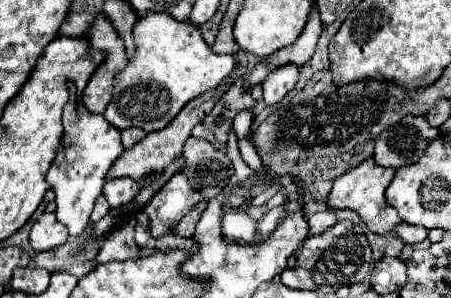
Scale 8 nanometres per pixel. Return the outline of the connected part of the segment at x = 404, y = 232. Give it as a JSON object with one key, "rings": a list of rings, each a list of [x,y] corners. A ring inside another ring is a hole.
{"rings":[[[399,223],[395,227],[395,233],[405,243],[421,243],[421,241],[427,239],[427,229],[425,227],[415,227],[415,225],[407,225],[407,223]]]}

